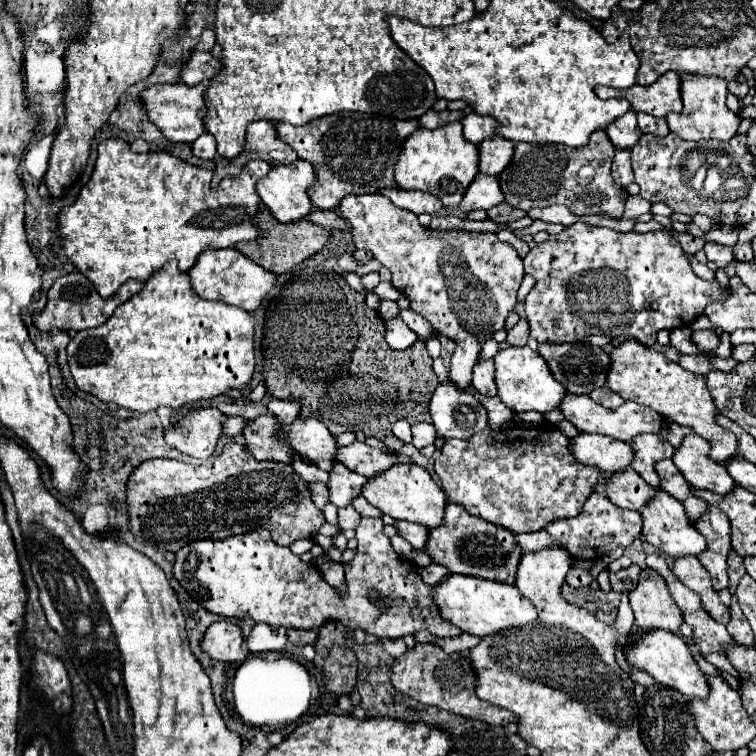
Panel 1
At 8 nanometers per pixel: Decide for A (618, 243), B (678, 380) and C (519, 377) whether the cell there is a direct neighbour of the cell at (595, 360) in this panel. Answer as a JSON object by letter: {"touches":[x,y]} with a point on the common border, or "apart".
{"A":{"touches":[561,343]},"B":{"touches":[609,369]},"C":{"touches":[551,372]}}

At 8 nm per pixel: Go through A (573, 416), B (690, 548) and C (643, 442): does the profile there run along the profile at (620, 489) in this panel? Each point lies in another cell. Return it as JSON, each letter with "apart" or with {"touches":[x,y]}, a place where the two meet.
{"A":"apart","B":{"touches":[650,501]},"C":{"touches":[642,478]}}

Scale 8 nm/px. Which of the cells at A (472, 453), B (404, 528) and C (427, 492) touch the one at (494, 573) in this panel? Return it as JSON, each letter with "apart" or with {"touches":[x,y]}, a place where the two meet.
{"A":{"touches":[482,518]},"B":{"touches":[428,540]},"C":{"touches":[443,517]}}

